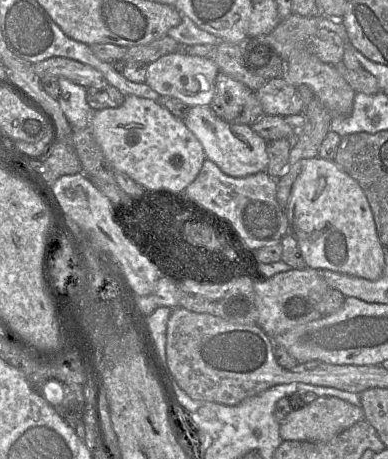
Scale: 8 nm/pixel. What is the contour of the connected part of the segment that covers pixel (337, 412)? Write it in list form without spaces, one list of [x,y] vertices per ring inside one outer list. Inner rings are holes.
[[[321,396],[303,408],[292,410],[287,414],[286,420],[280,427],[280,436],[283,441],[327,442],[362,419],[365,419],[362,406],[353,405],[334,396]]]

